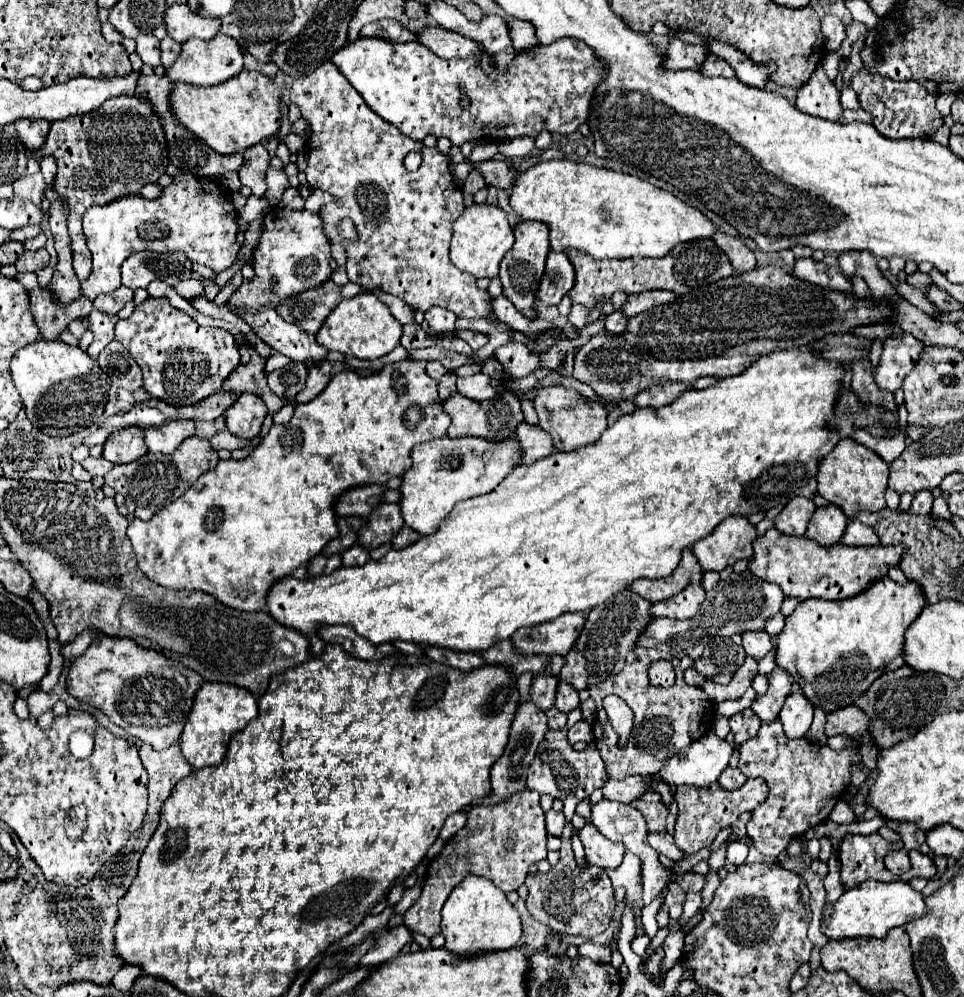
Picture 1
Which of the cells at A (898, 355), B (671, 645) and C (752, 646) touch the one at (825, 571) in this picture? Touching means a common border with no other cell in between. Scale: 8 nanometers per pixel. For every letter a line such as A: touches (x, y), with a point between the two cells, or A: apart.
A: apart
B: touches (768, 581)
C: apart

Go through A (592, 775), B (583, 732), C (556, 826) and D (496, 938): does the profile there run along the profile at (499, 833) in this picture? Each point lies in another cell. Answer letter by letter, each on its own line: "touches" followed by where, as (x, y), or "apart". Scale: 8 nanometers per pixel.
A: touches (534, 790)
B: apart
C: touches (545, 824)
D: touches (459, 883)

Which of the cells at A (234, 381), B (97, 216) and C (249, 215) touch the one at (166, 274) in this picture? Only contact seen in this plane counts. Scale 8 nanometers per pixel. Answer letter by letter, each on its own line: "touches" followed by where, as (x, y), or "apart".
A: apart
B: touches (151, 251)
C: apart

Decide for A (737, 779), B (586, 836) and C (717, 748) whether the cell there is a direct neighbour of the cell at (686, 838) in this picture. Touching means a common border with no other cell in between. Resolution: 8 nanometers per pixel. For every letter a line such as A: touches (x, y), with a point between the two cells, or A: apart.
A: touches (731, 789)
B: apart
C: touches (696, 785)

